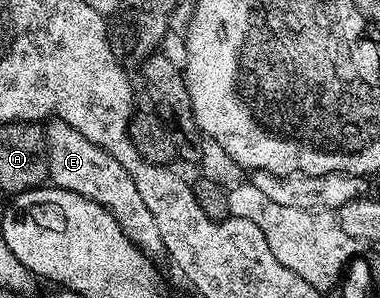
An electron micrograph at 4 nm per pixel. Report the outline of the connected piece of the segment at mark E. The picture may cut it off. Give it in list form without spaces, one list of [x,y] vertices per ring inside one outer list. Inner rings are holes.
[[[59,119],[47,122],[44,138],[48,144],[48,181],[55,188],[74,191],[86,199],[94,199],[94,203],[106,207],[110,211],[110,215],[114,215],[114,219],[118,219],[122,231],[126,231],[130,240],[135,245],[139,245],[145,253],[149,255],[164,253],[162,235],[158,235],[158,223],[154,223],[154,215],[150,215],[146,203],[142,203],[142,195],[138,195],[138,187],[134,187],[132,176],[122,167],[122,163],[118,163],[118,159],[114,159],[114,155],[107,153],[100,145],[90,143],[90,139],[86,139],[86,135],[74,131],[74,127],[70,127],[65,121]]]

